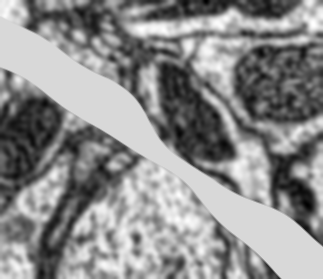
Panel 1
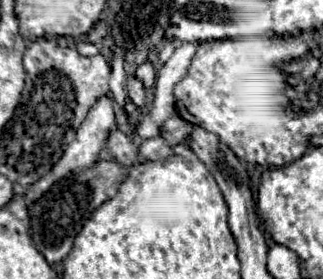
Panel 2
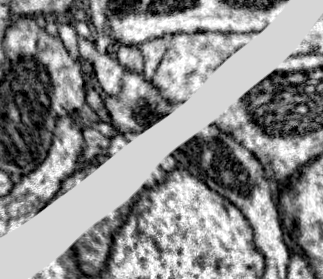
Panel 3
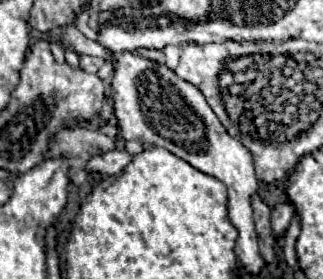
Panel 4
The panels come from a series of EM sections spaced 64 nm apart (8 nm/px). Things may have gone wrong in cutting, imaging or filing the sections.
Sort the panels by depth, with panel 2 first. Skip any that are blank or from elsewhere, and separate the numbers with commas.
2, 3, 1, 4

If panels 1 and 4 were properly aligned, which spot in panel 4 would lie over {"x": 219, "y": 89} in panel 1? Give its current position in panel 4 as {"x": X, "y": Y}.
{"x": 206, "y": 99}

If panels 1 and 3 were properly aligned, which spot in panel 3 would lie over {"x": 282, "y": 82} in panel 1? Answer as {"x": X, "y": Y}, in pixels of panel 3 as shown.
{"x": 286, "y": 104}

